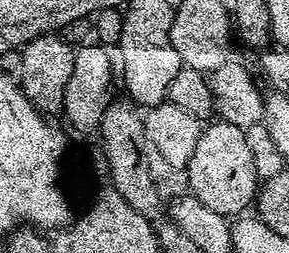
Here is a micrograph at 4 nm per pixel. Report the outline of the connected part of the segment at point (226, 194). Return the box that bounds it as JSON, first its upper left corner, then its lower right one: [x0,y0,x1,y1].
[184,120,260,216]

